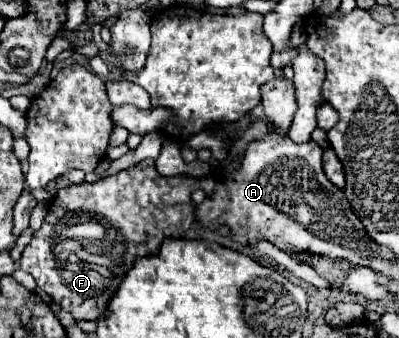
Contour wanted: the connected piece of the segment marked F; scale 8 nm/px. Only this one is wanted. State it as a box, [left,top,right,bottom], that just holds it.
[19,164,195,322]

